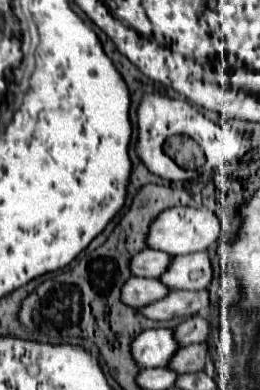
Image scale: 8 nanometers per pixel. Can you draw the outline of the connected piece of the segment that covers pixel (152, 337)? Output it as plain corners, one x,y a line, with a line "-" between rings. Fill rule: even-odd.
169,328
145,330
131,342
131,356
139,368
159,368
167,366
177,348

